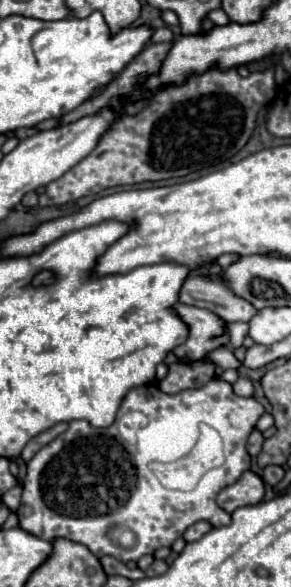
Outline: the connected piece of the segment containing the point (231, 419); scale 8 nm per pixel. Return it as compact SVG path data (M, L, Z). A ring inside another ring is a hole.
M212 379L202 389L188 389L176 395L166 395L156 385L154 389L144 385L144 393L132 389L120 405L120 415L136 409L144 411L150 423L136 431L136 441L131 445L116 427L94 429L86 419L78 419L70 421L68 431L58 435L28 461L22 483L22 505L16 511L22 531L46 541L66 537L86 545L96 557L112 555L126 563L138 561L148 553L152 555L160 547L170 547L184 535L186 527L196 521L204 519L214 527L232 523L232 515L216 505L216 495L250 467L246 441L258 417L264 413L264 407L254 397L236 395L228 381ZM200 423L208 423L220 431L226 463L208 471L194 491L172 491L162 487L148 465L152 461L166 463L186 455L196 443ZM140 469L144 469L144 473L140 473ZM112 527L134 531L134 547L126 549L114 543L110 537Z

